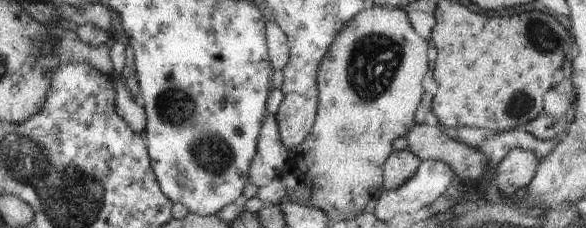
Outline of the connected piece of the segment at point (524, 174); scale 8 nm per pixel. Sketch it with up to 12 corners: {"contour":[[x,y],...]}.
{"contour":[[512,149],[497,166],[498,191],[515,197],[530,185],[539,161]]}

